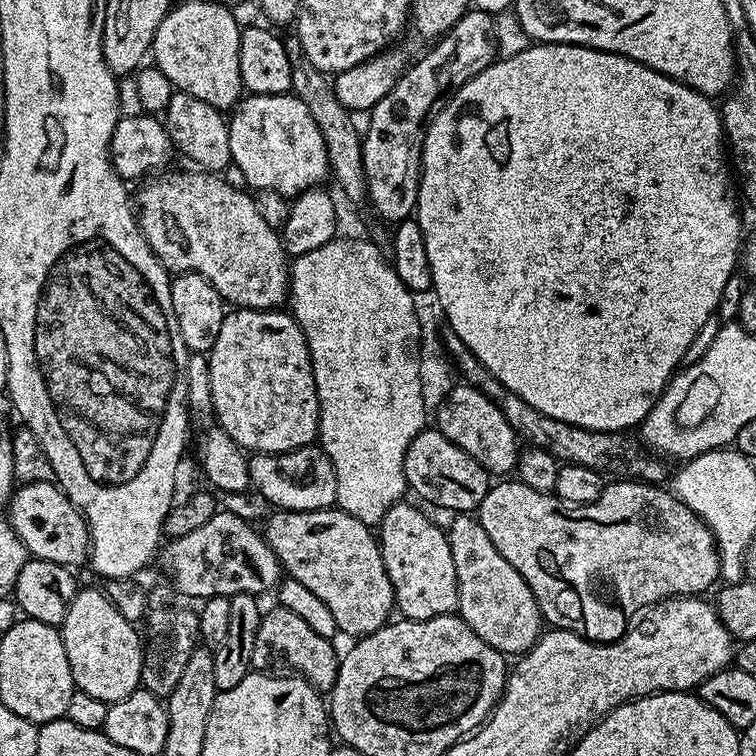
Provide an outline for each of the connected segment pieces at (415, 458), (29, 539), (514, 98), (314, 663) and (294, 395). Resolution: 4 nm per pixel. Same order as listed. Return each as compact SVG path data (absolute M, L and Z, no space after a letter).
M432 426L425 427L414 442L410 442L406 450L404 477L409 489L413 493L416 491L425 500L425 505L437 504L448 514L475 513L490 487L490 473L473 456L466 454L466 450L454 446L450 438Z
M55 483L20 484L8 501L8 520L26 546L29 557L65 566L77 566L89 559L88 521Z
M533 43L522 54L514 54L514 58L500 58L496 63L486 66L482 74L470 78L466 86L462 86L448 100L447 106L433 118L428 133L424 139L424 153L420 163L420 189L417 192L417 202L414 219L422 230L422 238L426 238L426 258L430 258L430 274L432 275L431 291L436 292L436 300L448 319L447 327L462 340L469 350L476 356L483 367L486 366L486 342L548 342L548 354L552 346L552 396L528 396L529 403L534 410L544 415L552 413L554 392L562 396L562 422L573 424L590 431L604 431L627 433L627 428L635 429L644 423L650 410L659 402L660 395L677 375L681 367L687 348L690 346L705 322L706 318L714 315L718 302L722 298L722 290L726 290L726 282L737 271L738 261L742 256L742 232L740 236L740 212L736 209L734 180L728 177L726 160L726 137L722 131L721 121L718 119L718 108L710 102L709 97L702 96L698 90L678 82L661 72L646 70L643 64L633 64L627 56L619 56L613 52L603 52L597 48L583 48L580 44L538 44Z
M279 606L265 611L260 618L258 626L258 638L254 638L254 654L252 655L252 667L256 670L271 669L275 660L285 660L293 673L299 674L310 681L316 691L321 694L331 693L334 682L338 678L341 657L336 656L335 643L332 640L322 638L322 634L310 630L306 618L298 618L294 610L286 610Z
M236 308L229 311L207 357L210 362L210 394L215 423L230 434L230 438L234 438L239 448L252 454L289 452L295 448L309 447L317 439L320 403L318 390L314 386L312 359L304 331L287 311L266 308Z

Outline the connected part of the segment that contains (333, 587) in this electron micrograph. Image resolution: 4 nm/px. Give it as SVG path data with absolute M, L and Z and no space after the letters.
M333 506L313 512L276 510L267 517L264 526L262 535L280 560L281 569L291 579L302 582L302 586L307 586L313 594L318 594L322 602L326 602L330 614L334 614L334 622L341 633L345 632L346 635L352 636L351 638L369 636L382 625L389 623L393 615L391 612L394 612L396 595L386 574L386 566L382 562L377 533L369 525L358 522L358 518Z

